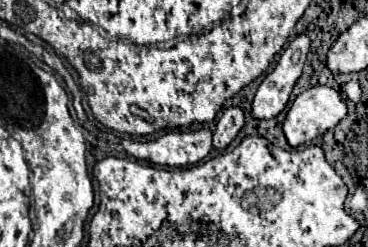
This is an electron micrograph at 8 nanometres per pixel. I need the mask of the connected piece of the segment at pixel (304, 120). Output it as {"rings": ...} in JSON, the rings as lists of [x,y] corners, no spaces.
{"rings":[[[316,85],[316,87],[310,87],[308,91],[300,93],[294,103],[290,105],[288,109],[288,115],[282,123],[282,129],[284,129],[284,135],[290,143],[290,147],[300,147],[308,141],[312,141],[314,137],[318,135],[324,135],[328,129],[332,129],[334,125],[338,125],[340,119],[344,119],[348,113],[348,107],[346,107],[346,101],[342,99],[342,95],[332,89],[332,87],[326,87],[326,85]]]}

